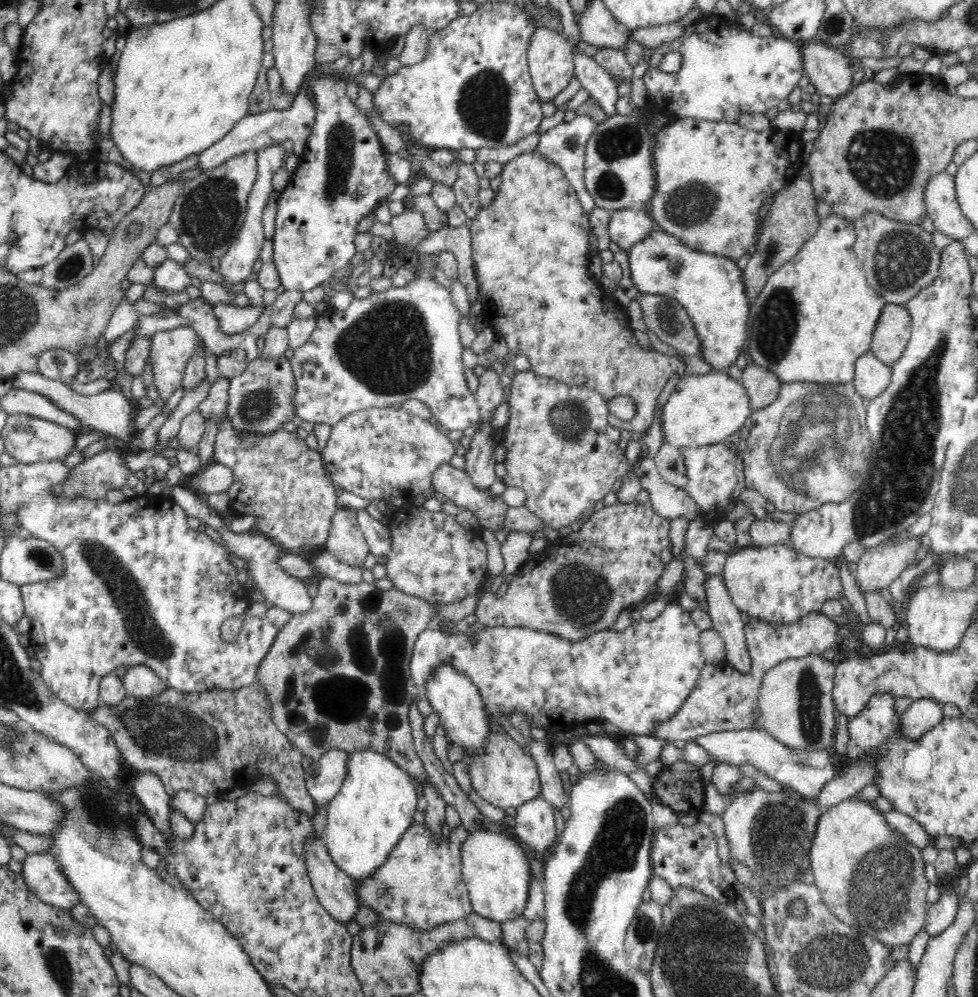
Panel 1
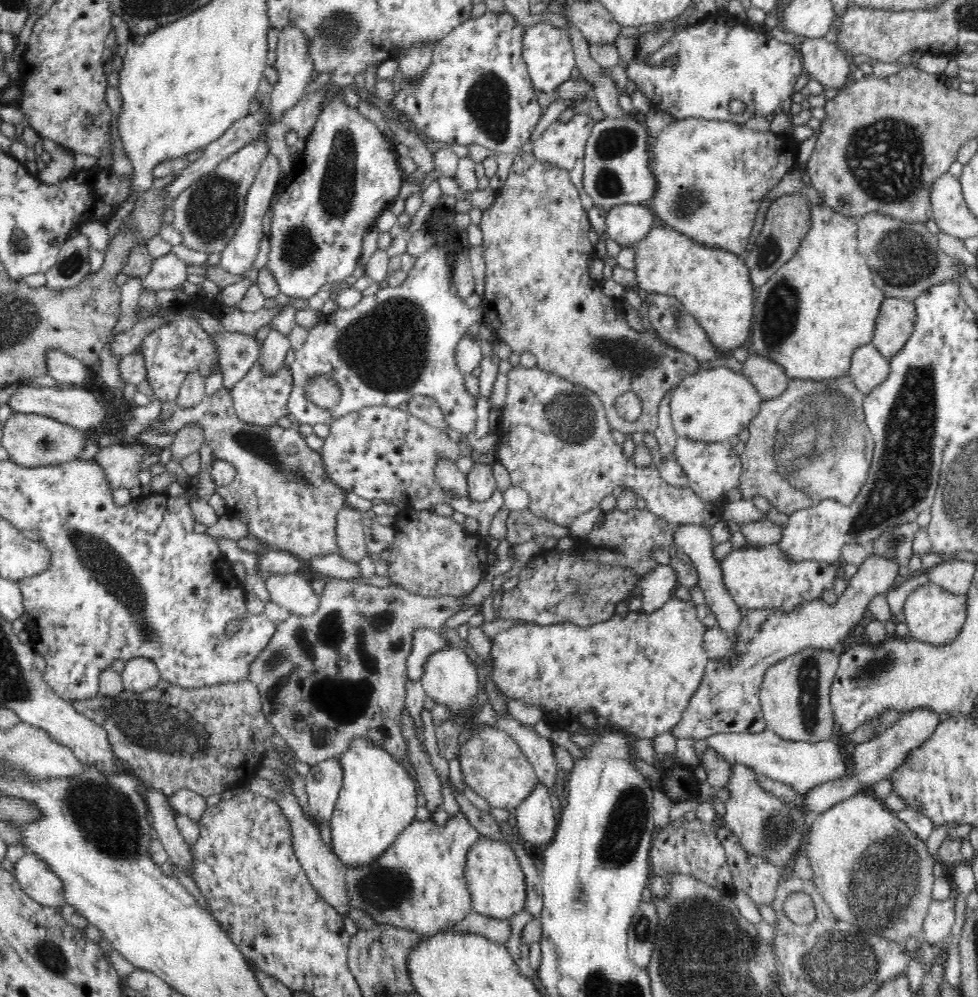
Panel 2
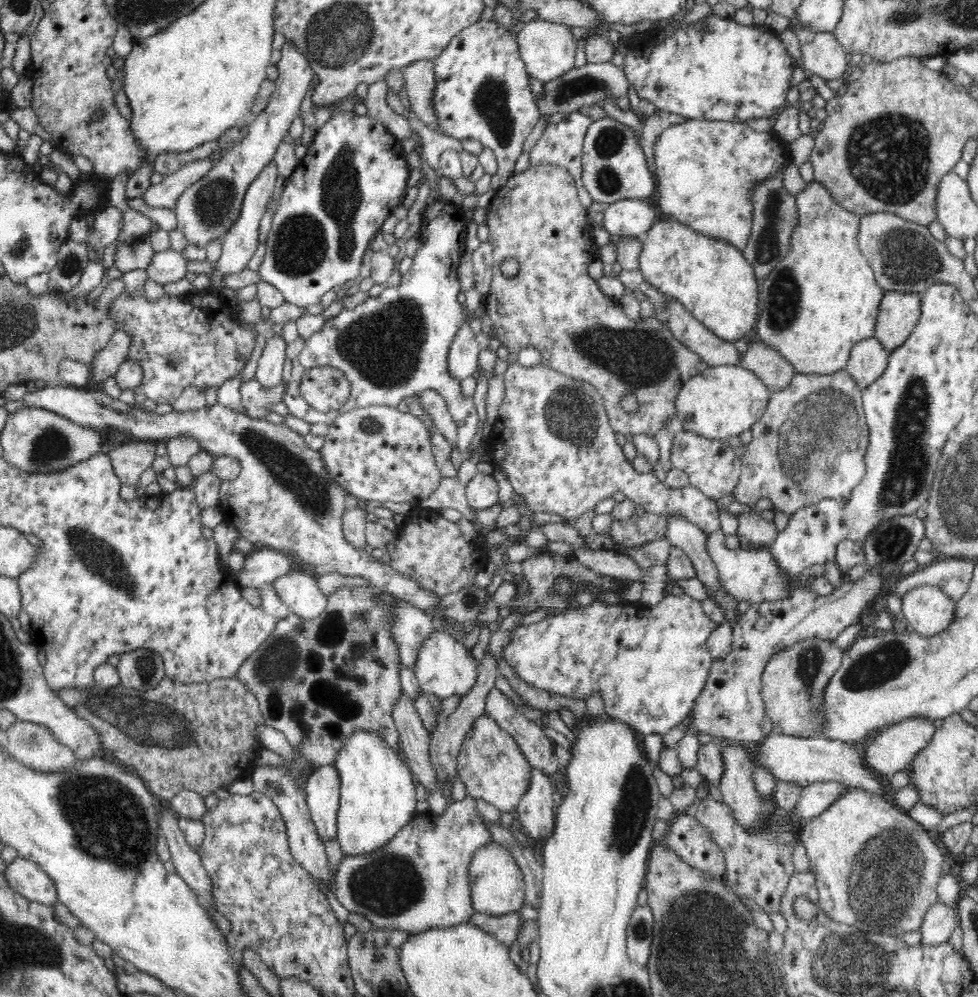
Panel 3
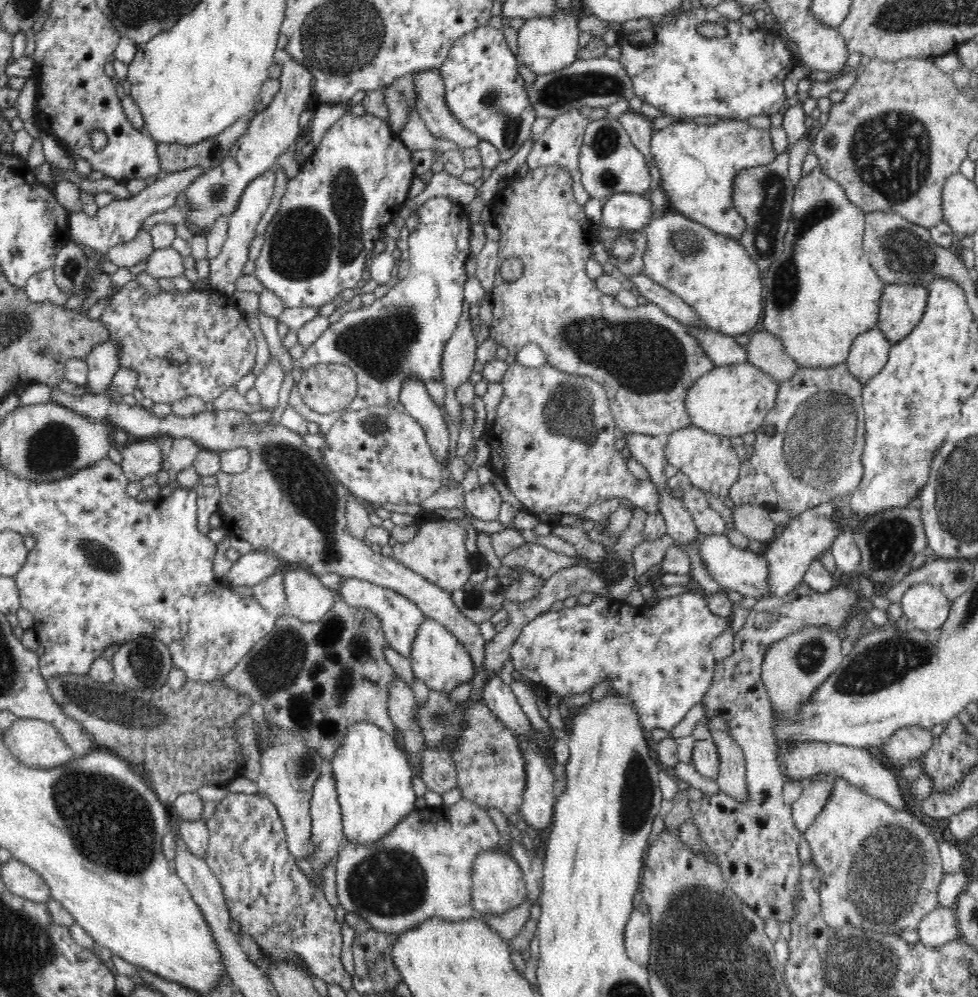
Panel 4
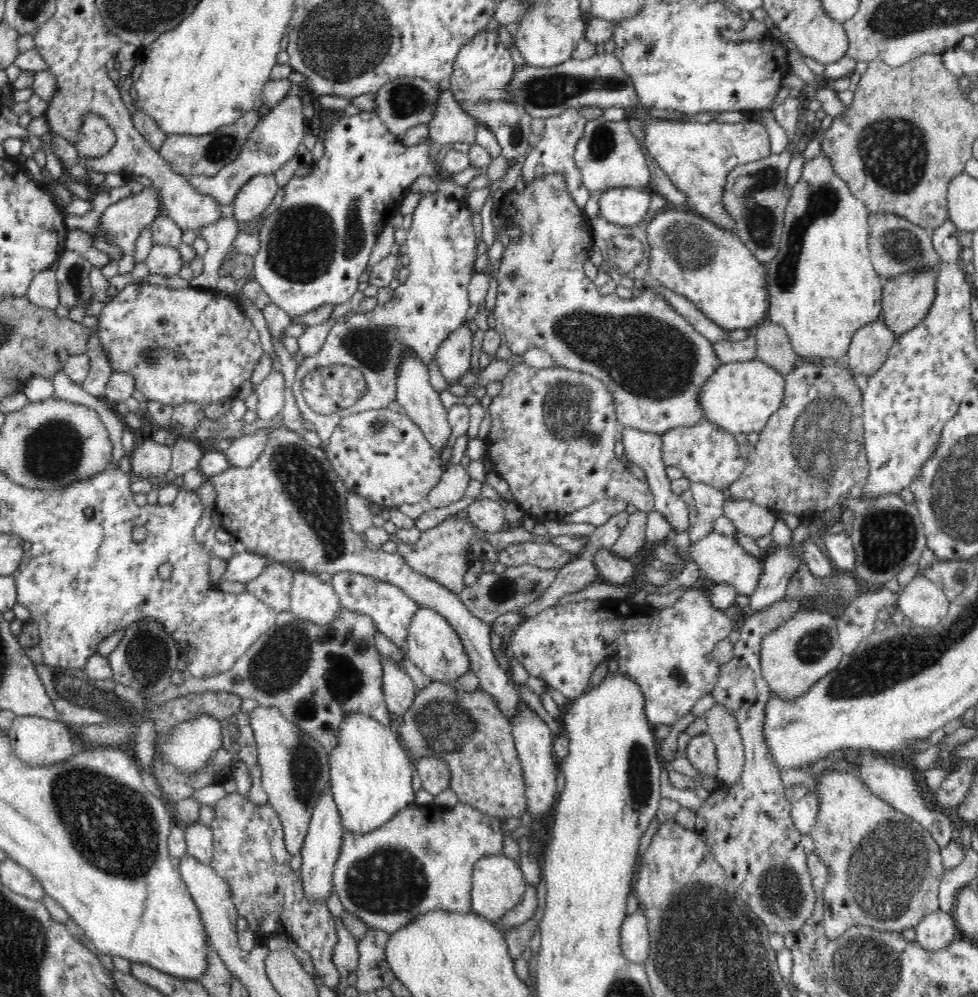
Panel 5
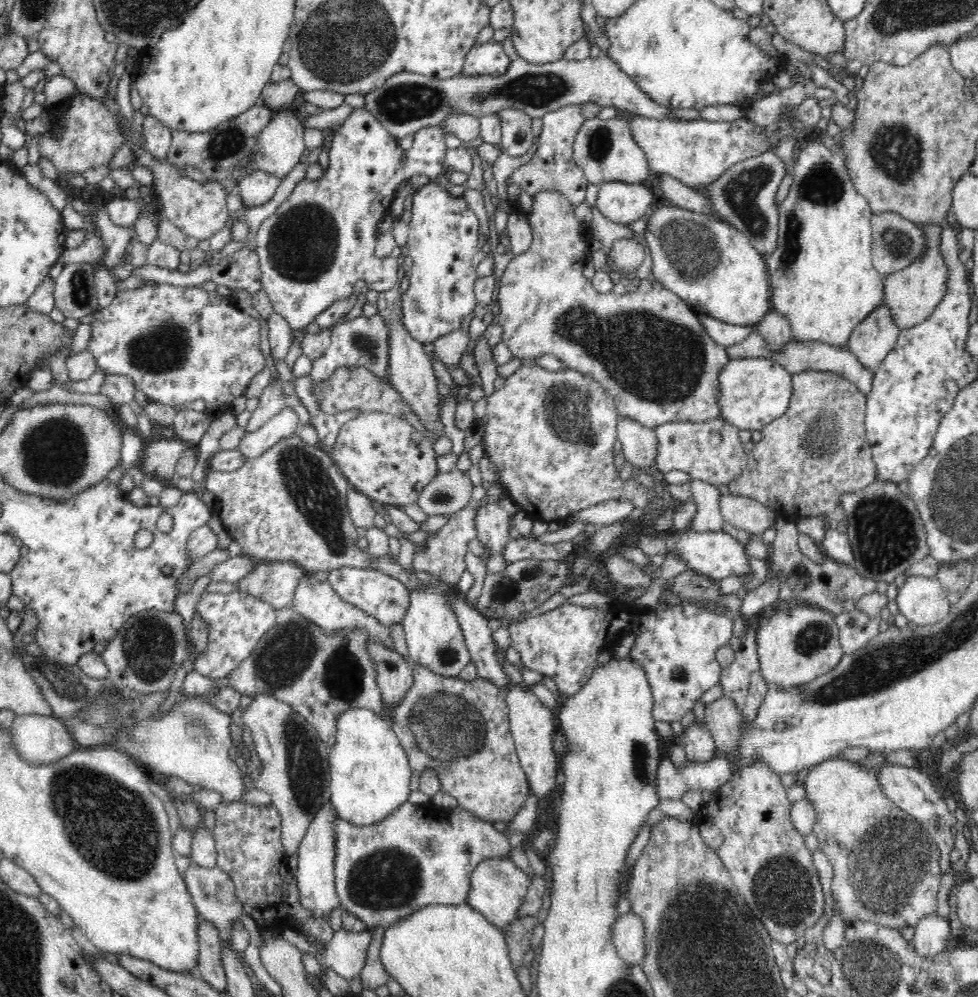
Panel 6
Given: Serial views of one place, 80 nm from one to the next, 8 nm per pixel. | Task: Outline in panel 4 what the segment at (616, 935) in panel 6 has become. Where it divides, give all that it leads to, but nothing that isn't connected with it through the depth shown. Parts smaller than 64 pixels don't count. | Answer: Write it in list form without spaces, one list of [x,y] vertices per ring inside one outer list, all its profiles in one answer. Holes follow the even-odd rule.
[[[634,909],[624,931],[624,944],[630,960],[646,965],[651,952],[651,920],[648,910]]]

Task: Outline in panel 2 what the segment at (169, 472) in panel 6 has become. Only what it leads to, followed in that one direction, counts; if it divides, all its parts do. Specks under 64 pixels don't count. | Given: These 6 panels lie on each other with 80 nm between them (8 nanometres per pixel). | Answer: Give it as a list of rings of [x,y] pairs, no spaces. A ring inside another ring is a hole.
[[[140,443],[114,444],[98,449],[92,459],[104,469],[108,485],[112,487],[112,490],[129,489],[136,485],[136,475],[140,472],[140,464],[146,460],[151,451]]]

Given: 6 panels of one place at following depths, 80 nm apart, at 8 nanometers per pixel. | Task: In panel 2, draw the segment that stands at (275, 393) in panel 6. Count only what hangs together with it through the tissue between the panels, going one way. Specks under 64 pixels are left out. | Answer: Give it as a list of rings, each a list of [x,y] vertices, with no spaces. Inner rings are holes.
[[[273,329],[259,348],[259,358],[261,371],[266,376],[274,376],[280,367],[283,366],[288,350],[291,349],[289,338]]]

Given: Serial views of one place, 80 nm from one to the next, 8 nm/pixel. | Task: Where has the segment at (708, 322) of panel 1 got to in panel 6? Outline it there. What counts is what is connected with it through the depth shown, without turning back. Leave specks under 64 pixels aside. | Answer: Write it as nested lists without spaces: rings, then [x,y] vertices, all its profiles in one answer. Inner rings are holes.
[[[665,201],[652,207],[648,215],[645,239],[651,252],[651,272],[664,289],[674,292],[697,313],[733,326],[757,325],[772,310],[772,292],[764,256],[738,229],[724,220],[710,218]]]

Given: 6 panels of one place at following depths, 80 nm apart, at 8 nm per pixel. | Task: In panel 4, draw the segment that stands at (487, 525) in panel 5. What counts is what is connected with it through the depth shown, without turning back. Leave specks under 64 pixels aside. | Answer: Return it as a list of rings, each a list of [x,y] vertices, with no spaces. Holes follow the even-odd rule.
[[[492,483],[480,486],[465,496],[465,510],[478,520],[492,522],[498,519],[502,497]]]

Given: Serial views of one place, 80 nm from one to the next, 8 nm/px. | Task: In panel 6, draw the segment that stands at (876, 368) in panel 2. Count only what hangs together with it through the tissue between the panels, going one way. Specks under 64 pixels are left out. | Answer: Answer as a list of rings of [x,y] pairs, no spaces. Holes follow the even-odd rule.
[[[883,304],[854,328],[846,348],[862,365],[874,370],[894,349],[900,331],[888,306]]]

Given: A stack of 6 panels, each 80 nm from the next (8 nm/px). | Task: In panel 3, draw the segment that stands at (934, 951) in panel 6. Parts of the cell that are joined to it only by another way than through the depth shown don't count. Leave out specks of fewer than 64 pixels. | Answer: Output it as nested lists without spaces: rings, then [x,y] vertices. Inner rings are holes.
[[[938,902],[923,915],[921,942],[928,945],[948,943],[954,928],[959,926],[959,916],[955,906],[948,906]]]

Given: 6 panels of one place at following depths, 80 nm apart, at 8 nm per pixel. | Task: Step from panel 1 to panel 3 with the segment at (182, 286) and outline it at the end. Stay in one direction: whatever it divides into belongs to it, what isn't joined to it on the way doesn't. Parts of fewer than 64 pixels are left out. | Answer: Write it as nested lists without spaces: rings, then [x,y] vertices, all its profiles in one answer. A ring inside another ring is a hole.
[[[171,248],[155,252],[146,270],[148,279],[162,286],[174,284],[185,278],[186,262],[186,257],[182,255],[182,252]]]

